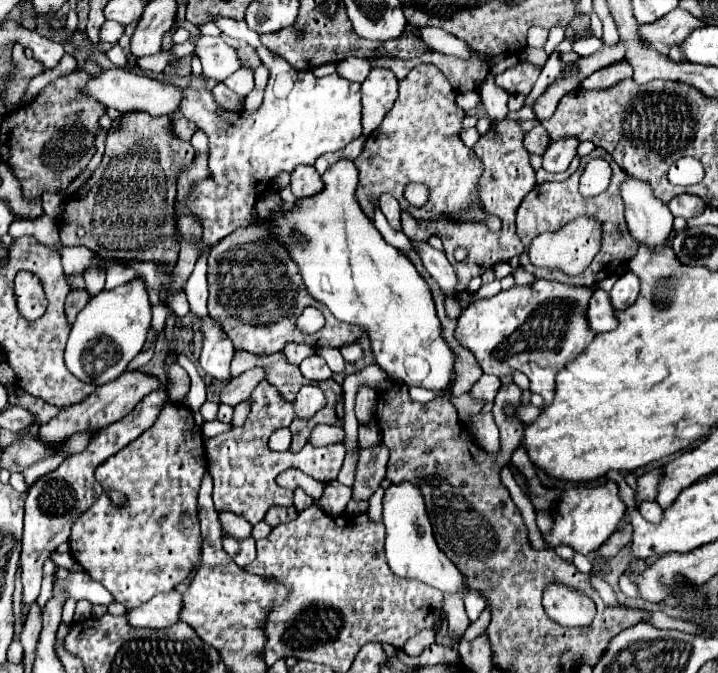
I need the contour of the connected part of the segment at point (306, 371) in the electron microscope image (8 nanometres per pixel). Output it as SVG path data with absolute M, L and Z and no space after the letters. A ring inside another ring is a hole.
M319 354L305 358L305 360L299 364L299 368L301 368L301 374L303 374L307 380L311 380L311 382L329 380L329 378L333 376L333 372L329 370L327 362L325 362Z

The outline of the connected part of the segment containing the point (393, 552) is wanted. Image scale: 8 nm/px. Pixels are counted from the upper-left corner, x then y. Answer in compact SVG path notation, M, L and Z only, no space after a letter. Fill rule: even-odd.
M399 482L399 484L391 484L385 489L383 522L387 526L387 536L385 536L387 564L397 576L421 580L445 594L461 592L461 574L451 564L451 560L439 550L439 546L435 542L431 522L427 516L427 508L423 502L423 494L417 484Z

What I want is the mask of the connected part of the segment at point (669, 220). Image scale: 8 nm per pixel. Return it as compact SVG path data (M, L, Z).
M631 176L621 182L619 190L631 236L651 248L665 244L673 228L673 214L665 202L653 196L651 184Z

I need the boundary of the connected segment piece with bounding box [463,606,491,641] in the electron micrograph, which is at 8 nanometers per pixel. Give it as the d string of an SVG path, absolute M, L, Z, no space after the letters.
M486 606L479 618L473 622L464 634L464 639L472 641L485 632L491 620L489 607Z

